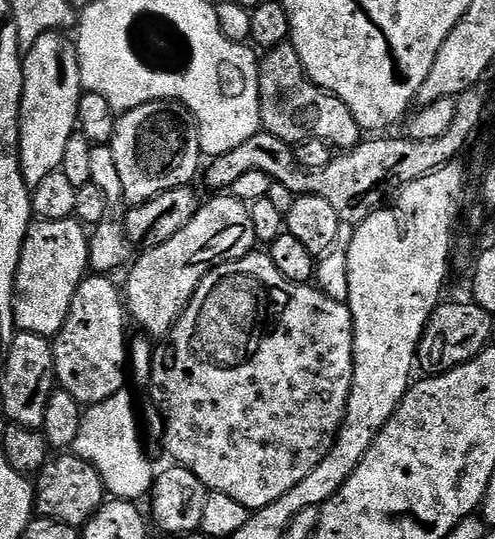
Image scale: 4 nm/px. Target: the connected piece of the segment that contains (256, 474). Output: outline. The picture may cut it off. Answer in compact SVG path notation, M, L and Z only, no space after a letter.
M254 250L238 260L226 260L225 263L216 265L202 278L197 289L193 291L191 302L186 306L184 314L177 320L177 325L173 327L173 331L169 333L164 344L165 349L162 352L161 349L154 351L153 373L149 375L147 384L148 387L153 387L153 400L157 403L162 418L165 419L165 448L169 451L170 458L173 459L172 463L186 468L191 474L195 474L195 477L199 478L199 482L205 484L209 492L228 494L230 498L235 498L235 502L243 502L243 506L247 506L250 510L262 508L275 502L275 498L283 498L283 494L287 494L287 490L291 490L299 482L303 482L303 478L307 478L307 474L311 474L311 470L315 470L315 466L319 466L319 462L323 462L326 454L333 449L333 439L337 436L338 430L341 429L341 420L345 416L345 407L349 401L349 391L353 381L353 315L346 301L331 298L312 283L296 284L283 278L283 274L279 274L279 270L275 270L275 262L271 262L269 255L264 251Z

